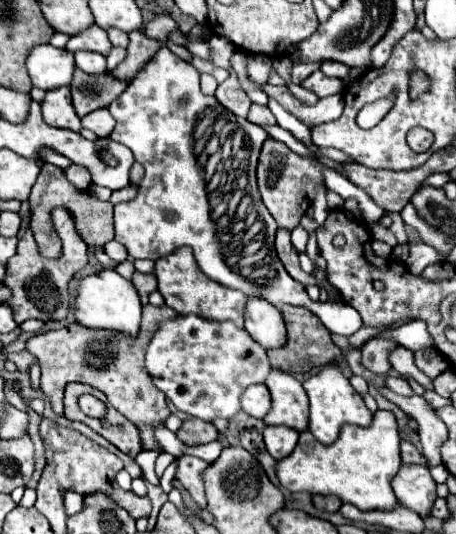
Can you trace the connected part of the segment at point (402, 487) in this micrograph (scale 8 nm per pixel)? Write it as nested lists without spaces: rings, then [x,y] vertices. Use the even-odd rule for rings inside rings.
[[[403,465],[399,473],[391,479],[391,487],[405,507],[415,511],[421,517],[427,517],[437,495],[431,473],[425,465]]]

